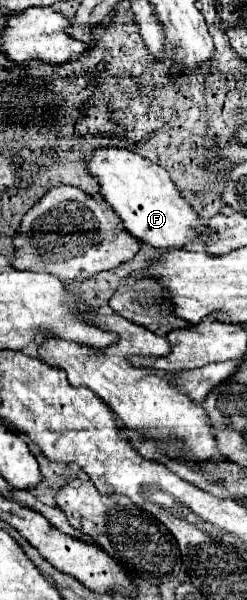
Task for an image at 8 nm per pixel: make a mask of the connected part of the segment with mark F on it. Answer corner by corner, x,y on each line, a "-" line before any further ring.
106,146
94,150
86,158
86,168
88,174
98,180
102,198
122,218
124,228
140,242
146,242
154,248
178,248
178,246
182,248
190,242
194,244
202,242
202,234
196,234
194,230
194,226
202,224
202,220
180,196
178,188
174,186
174,182
170,180
168,172
162,166
126,148

